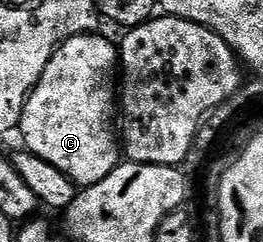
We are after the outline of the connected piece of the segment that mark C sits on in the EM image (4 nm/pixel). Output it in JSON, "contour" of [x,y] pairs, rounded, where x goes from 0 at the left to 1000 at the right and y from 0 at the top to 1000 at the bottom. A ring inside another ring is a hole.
{"contour":[[[350,136],[342,145],[281,145],[262,153],[236,178],[202,219],[202,236],[186,252],[186,269],[171,269],[171,302],[156,302],[156,318],[141,335],[141,351],[103,397],[103,430],[87,455],[87,479],[72,504],[68,537],[87,541],[84,603],[99,620],[118,624],[141,649],[156,649],[156,665],[186,665],[186,682],[232,698],[232,715],[247,715],[247,731],[262,731],[304,777],[346,773],[369,748],[384,748],[399,731],[414,731],[414,715],[430,715],[430,698],[449,690],[460,669],[460,558],[445,537],[445,298],[456,289],[452,194],[422,182],[414,165],[392,149],[392,136]]]}

